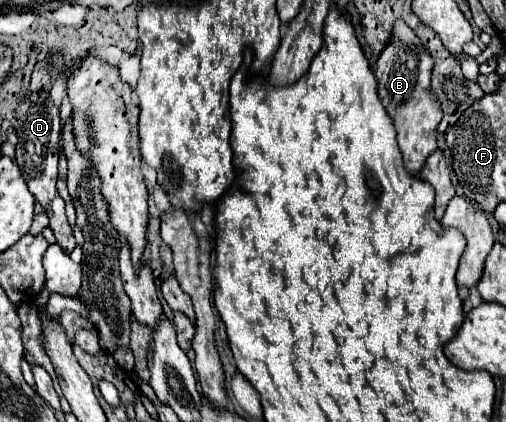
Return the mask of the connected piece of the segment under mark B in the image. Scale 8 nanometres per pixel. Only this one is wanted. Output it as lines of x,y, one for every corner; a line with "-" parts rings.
402,22
394,24
392,42
384,48
376,62
376,80
378,80
378,96
394,120
394,128
398,134
398,146
404,158
404,168
418,176
424,168
428,154
436,150
436,126
442,120
440,104
430,88
430,72
432,72
432,58
422,46
420,38

